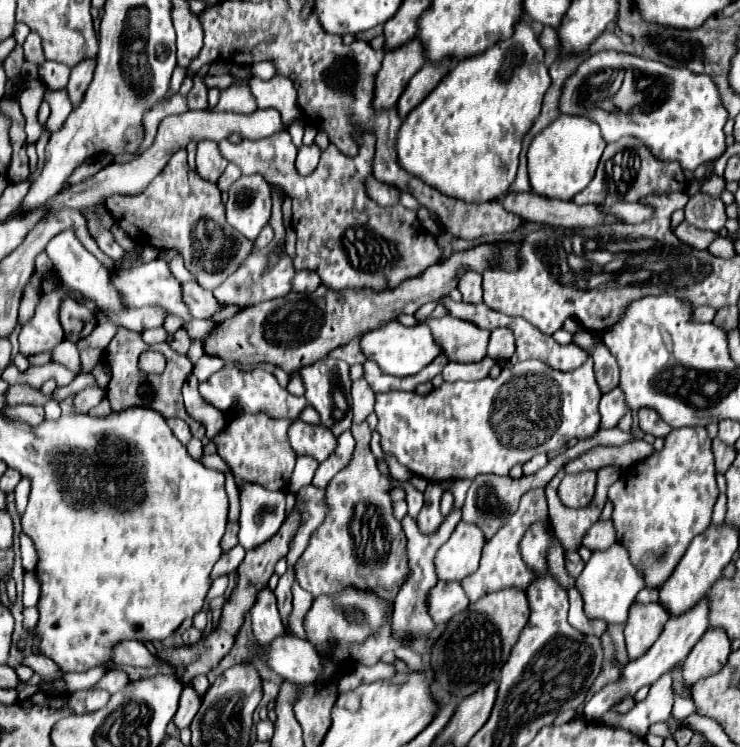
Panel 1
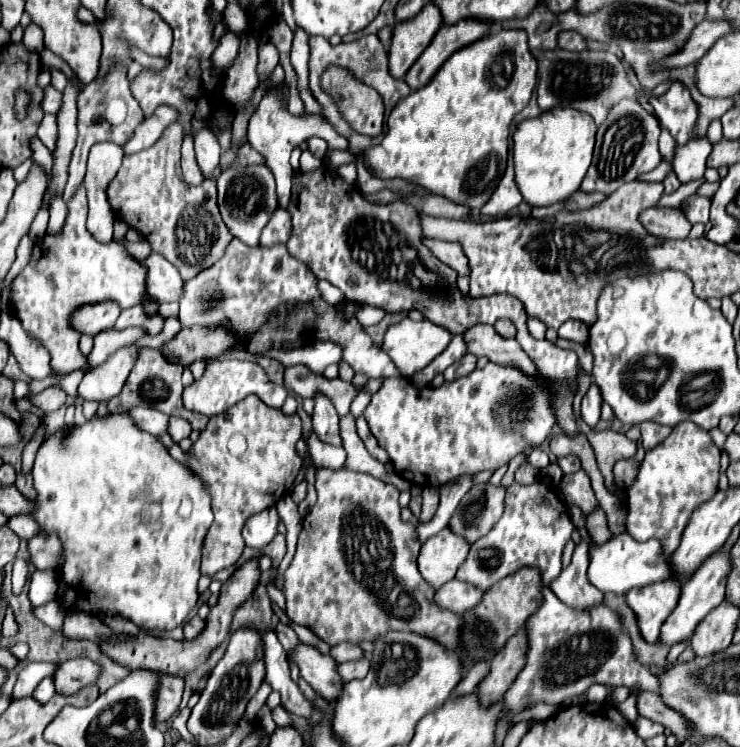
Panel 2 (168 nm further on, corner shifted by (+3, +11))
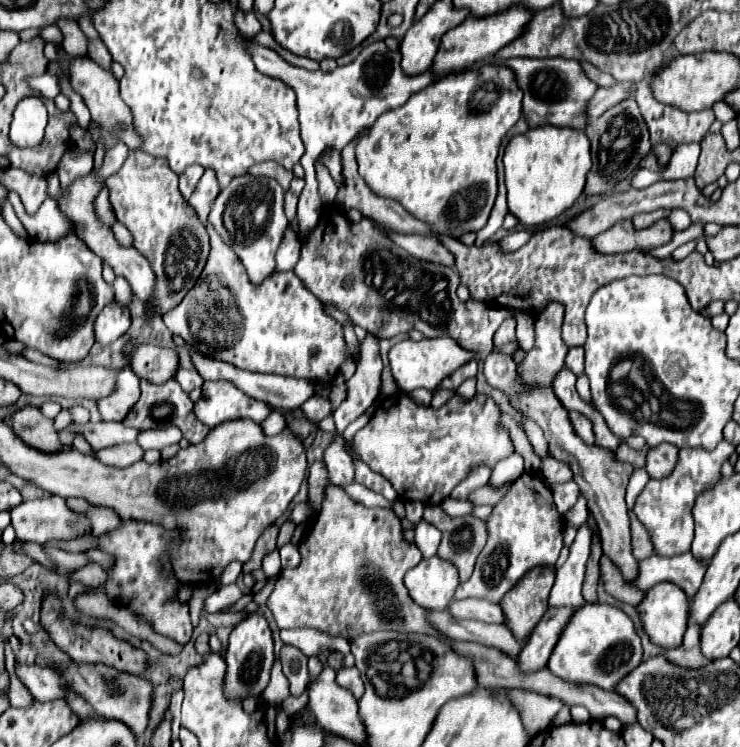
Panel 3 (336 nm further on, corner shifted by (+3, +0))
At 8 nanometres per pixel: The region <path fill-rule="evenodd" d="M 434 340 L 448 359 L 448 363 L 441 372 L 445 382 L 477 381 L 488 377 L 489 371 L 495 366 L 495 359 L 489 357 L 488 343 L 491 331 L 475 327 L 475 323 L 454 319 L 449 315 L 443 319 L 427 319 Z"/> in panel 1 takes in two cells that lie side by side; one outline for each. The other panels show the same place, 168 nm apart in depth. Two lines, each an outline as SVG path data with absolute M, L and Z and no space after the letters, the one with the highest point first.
M449 315L443 319L427 319L427 324L448 361L474 363L489 357L487 349L491 331Z
M486 357L480 362L458 363L449 361L441 372L445 382L477 381L488 377L489 371L495 366L493 357Z

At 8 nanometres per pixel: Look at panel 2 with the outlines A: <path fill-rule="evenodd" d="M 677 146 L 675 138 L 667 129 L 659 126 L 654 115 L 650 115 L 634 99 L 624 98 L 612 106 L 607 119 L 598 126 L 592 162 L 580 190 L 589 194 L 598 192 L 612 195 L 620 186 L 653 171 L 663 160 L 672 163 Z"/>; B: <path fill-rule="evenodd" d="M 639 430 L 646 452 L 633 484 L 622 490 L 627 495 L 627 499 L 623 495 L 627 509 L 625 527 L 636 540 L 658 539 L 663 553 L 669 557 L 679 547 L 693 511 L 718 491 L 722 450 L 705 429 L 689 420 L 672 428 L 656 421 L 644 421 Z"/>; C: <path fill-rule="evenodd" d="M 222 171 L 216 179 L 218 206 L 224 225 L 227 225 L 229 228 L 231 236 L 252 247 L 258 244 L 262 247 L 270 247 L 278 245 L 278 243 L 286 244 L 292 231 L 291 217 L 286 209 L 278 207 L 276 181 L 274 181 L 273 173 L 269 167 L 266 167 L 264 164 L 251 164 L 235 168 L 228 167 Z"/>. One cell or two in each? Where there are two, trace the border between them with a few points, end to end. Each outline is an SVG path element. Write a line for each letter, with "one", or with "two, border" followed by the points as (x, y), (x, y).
A: two, border (661, 127), (658, 135), (658, 151), (663, 159)
B: two, border (672, 428), (664, 439), (646, 450)
C: two, border (278, 207), (270, 215), (262, 228), (258, 239), (259, 243)

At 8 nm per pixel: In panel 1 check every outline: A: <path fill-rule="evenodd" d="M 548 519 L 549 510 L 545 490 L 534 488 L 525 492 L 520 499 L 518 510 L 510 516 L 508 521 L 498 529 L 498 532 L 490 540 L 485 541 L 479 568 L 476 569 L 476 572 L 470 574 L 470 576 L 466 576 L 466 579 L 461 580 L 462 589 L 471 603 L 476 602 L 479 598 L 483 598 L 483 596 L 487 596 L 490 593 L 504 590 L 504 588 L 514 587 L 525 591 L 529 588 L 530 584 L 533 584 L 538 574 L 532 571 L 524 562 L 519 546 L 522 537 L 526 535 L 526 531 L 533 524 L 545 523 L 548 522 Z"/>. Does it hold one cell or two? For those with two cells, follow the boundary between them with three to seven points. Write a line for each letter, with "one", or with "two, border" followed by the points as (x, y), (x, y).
A: one

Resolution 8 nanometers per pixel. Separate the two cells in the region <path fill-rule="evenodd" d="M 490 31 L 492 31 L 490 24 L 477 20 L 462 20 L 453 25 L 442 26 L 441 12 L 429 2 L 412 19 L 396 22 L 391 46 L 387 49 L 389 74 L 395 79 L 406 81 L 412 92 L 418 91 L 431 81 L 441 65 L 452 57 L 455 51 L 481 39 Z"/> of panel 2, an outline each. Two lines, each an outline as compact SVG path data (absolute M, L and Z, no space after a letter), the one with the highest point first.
M429 2L408 21L396 22L388 48L388 70L391 77L404 80L405 74L429 46L442 27L441 12Z
M462 20L440 27L429 46L405 74L404 81L407 86L412 92L418 91L431 81L441 65L452 57L455 51L481 39L490 31L490 24L477 20Z

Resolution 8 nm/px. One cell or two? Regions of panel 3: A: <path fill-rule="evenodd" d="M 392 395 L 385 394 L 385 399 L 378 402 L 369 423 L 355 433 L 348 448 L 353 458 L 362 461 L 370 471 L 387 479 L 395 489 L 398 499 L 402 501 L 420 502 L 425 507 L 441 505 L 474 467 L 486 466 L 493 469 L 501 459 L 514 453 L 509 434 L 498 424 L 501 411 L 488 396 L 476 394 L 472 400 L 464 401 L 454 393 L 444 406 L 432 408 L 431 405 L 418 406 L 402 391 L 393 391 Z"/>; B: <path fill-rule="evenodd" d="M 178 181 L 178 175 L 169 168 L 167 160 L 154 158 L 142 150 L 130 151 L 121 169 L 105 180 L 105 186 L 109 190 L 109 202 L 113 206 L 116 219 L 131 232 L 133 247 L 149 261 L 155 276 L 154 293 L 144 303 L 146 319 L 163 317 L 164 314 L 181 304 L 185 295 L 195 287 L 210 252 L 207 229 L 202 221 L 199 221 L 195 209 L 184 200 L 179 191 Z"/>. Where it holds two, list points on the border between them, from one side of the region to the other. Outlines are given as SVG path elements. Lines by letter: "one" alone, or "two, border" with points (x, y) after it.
A: one
B: one

